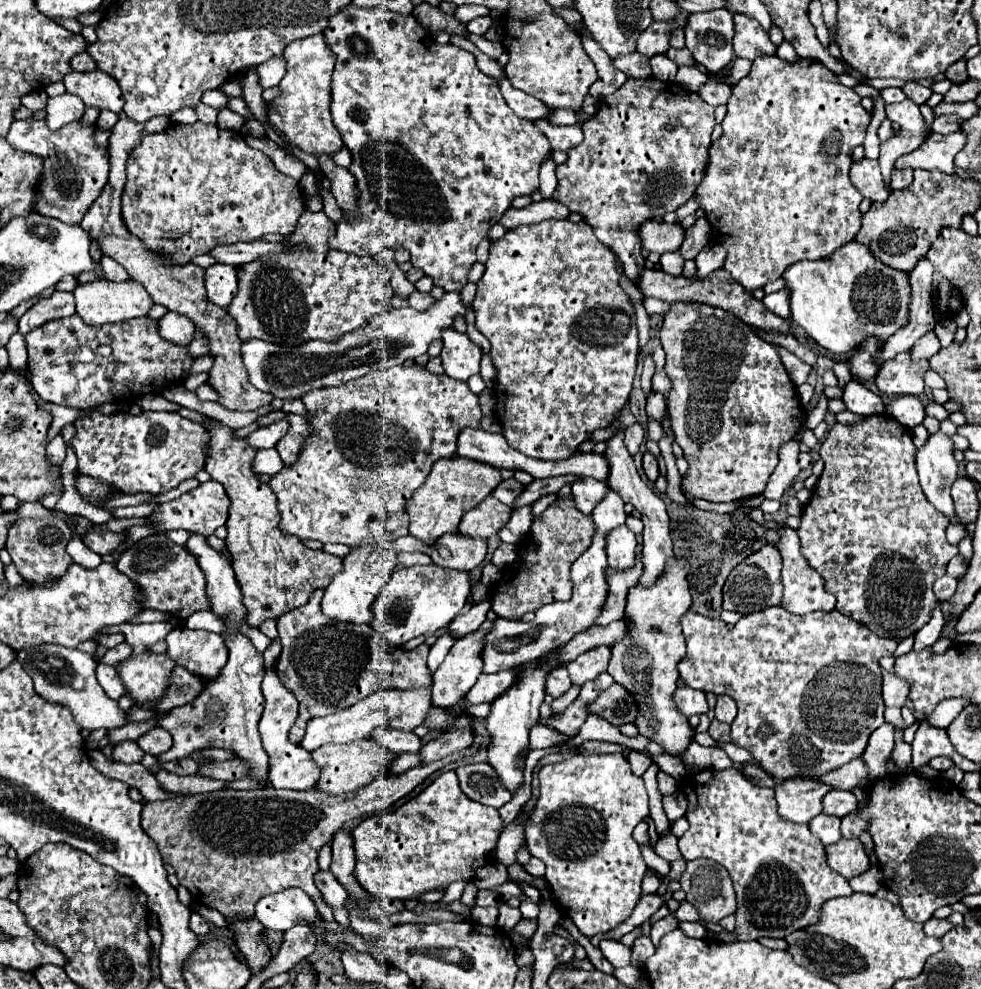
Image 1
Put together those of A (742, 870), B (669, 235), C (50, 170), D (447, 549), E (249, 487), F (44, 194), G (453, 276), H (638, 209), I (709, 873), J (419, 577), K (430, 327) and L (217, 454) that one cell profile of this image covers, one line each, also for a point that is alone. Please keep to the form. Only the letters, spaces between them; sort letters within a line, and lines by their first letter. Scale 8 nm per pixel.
A
B
C F
D
E L
G
H
I
J
K

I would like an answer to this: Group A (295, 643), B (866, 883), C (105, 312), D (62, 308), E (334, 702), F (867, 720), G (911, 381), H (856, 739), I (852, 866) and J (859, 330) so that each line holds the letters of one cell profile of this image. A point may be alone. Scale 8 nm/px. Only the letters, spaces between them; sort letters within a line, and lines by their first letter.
A E
B
C
D
F H
G
I
J

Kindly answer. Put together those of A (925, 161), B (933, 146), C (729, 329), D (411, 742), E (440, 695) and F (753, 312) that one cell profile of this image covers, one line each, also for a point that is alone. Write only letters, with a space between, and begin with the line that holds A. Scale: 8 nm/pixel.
A B
C
D
E
F

